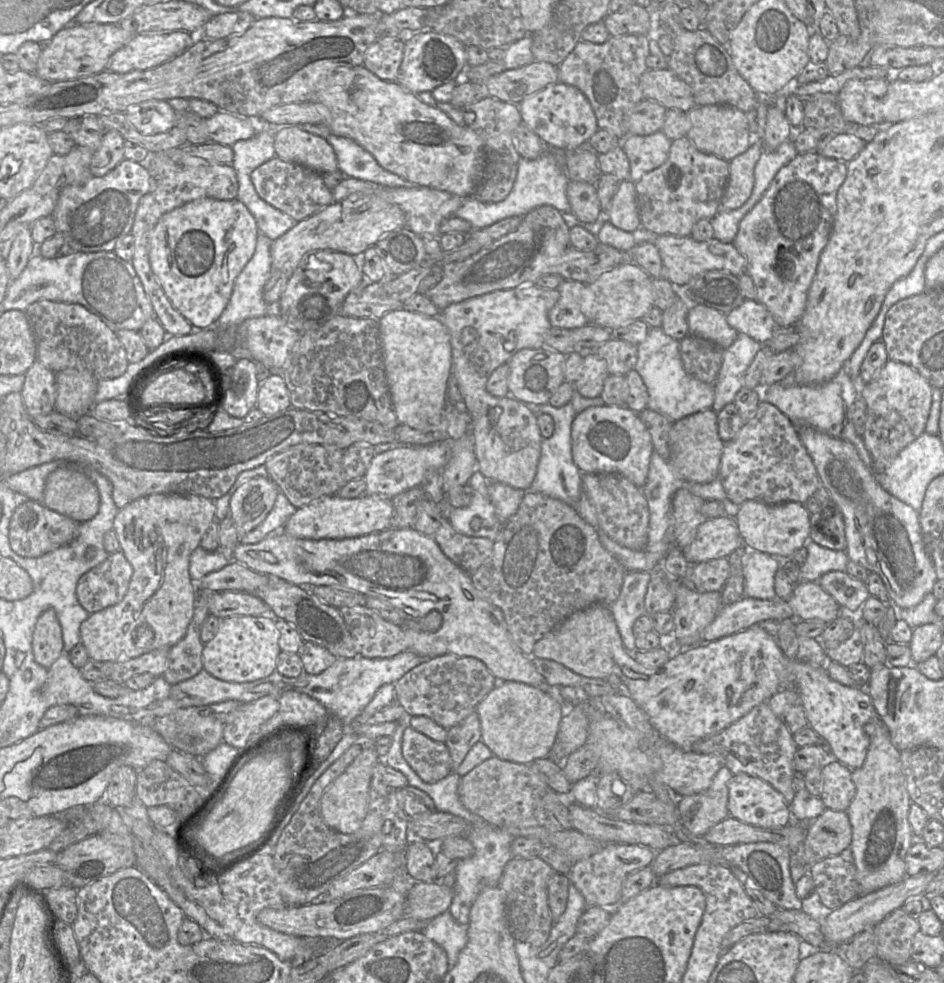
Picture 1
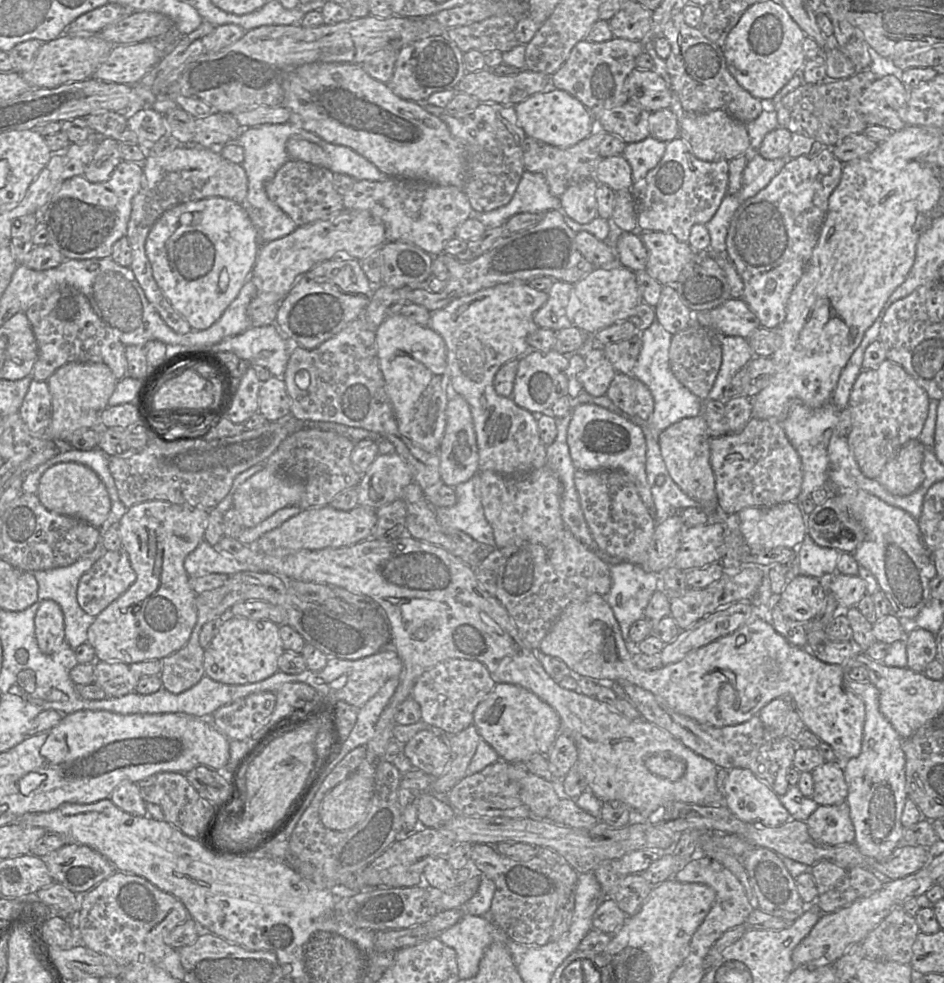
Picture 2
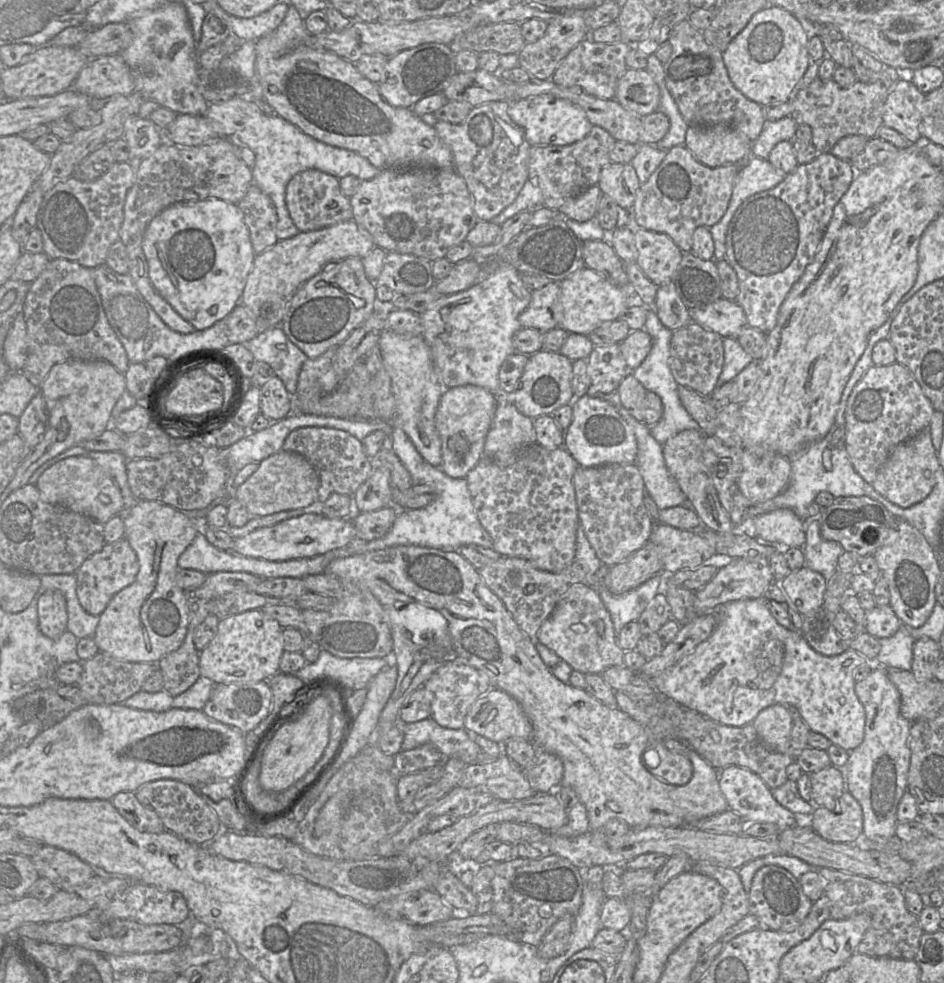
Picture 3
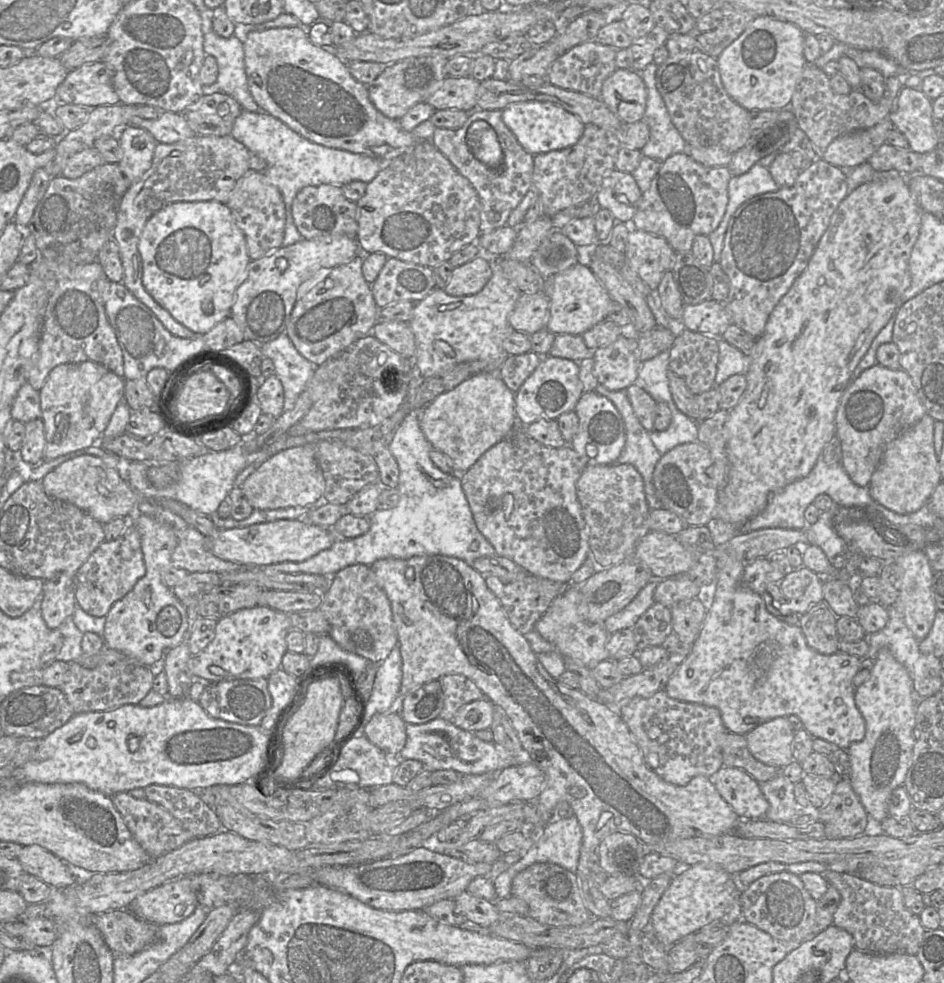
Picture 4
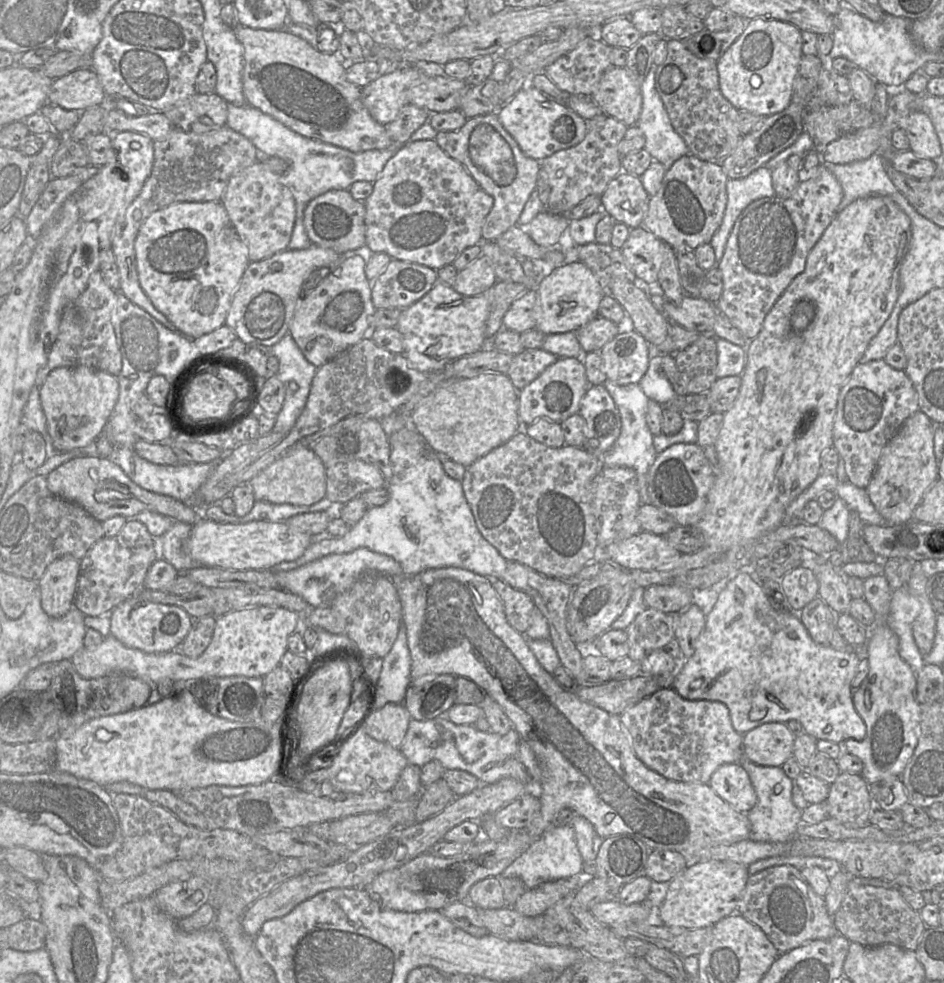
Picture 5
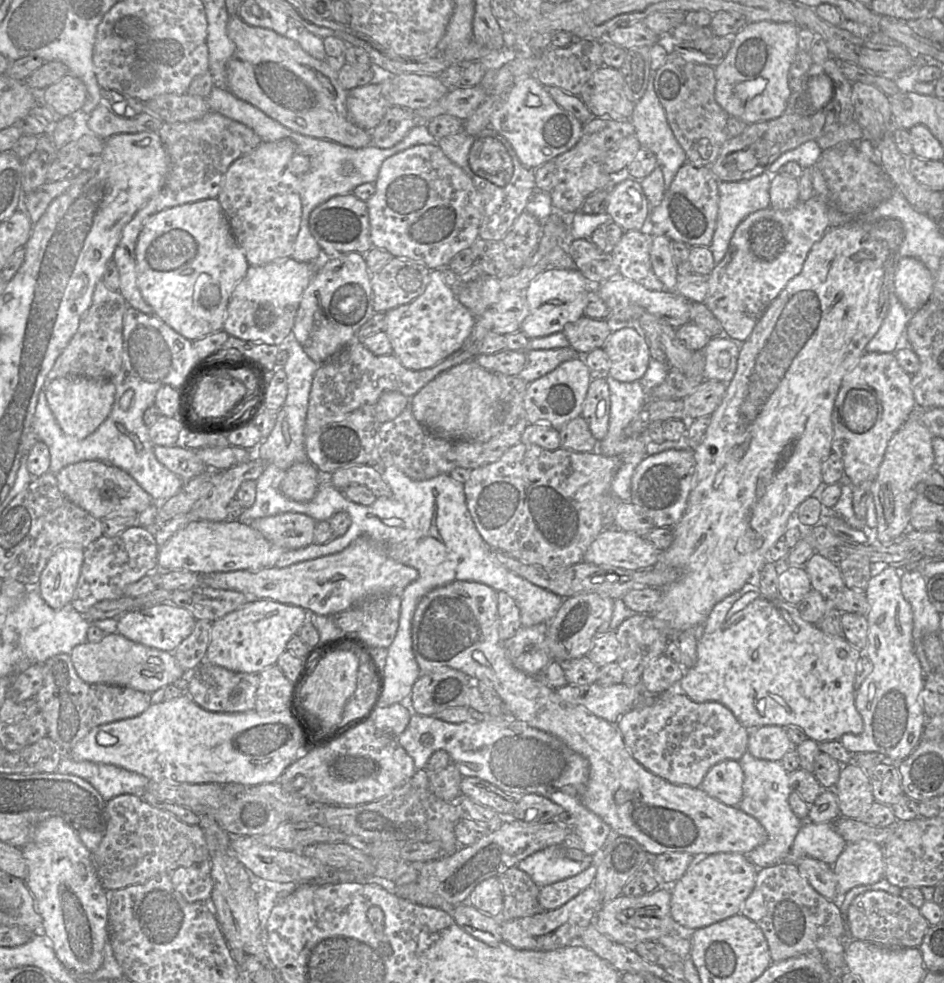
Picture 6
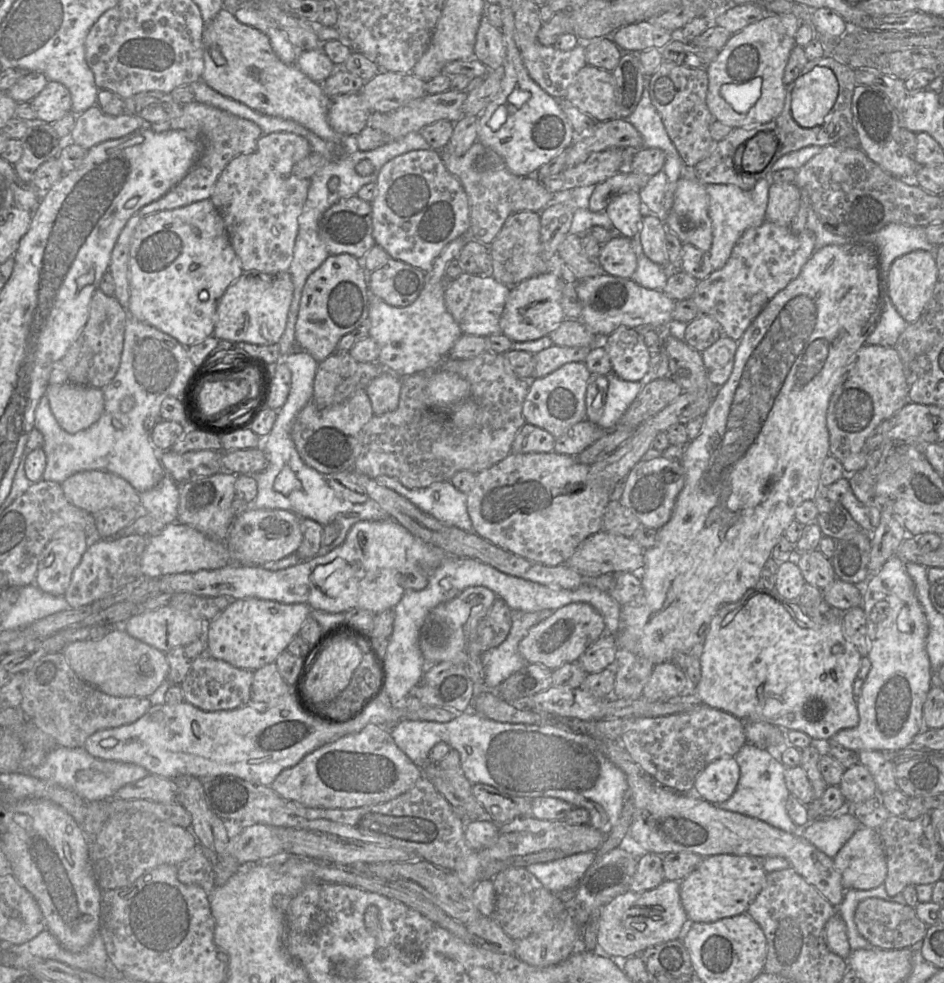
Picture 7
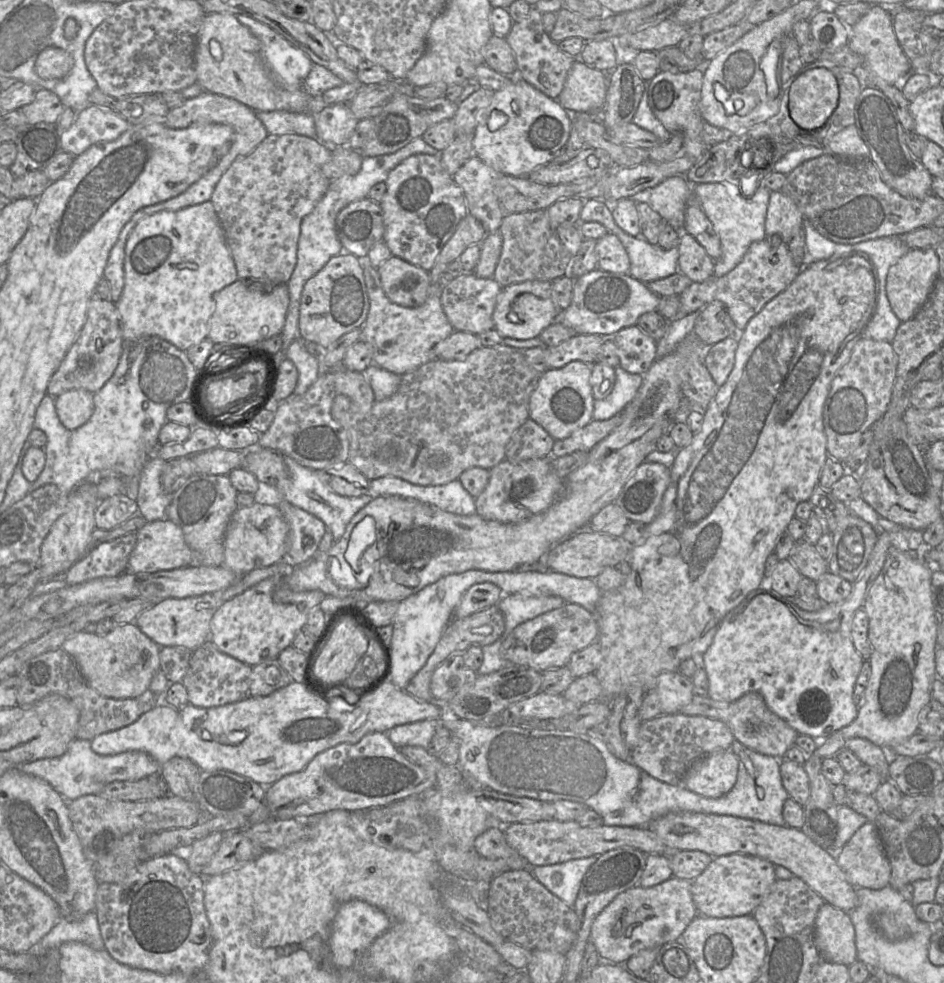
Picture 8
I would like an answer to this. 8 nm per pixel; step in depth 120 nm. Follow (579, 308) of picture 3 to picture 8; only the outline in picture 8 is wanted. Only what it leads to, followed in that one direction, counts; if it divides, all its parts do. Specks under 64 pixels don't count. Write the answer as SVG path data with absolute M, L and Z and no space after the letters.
M525 281L503 287L496 301L492 319L502 338L528 340L557 320L558 311L551 298L551 281Z

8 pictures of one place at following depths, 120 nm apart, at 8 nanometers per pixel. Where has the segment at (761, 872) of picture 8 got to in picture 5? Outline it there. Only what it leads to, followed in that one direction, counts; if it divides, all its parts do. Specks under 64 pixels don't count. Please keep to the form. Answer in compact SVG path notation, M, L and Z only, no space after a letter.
M718 860L702 861L686 867L667 884L666 895L658 908L655 921L666 927L690 930L711 927L721 919L736 913L750 876L747 867Z

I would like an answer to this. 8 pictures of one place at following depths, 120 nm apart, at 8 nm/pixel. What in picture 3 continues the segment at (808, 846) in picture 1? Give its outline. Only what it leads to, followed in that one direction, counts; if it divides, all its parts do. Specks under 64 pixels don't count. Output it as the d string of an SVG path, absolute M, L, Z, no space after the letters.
M845 790L834 810L815 807L806 820L823 839L836 843L857 843L863 837L863 814L857 800Z

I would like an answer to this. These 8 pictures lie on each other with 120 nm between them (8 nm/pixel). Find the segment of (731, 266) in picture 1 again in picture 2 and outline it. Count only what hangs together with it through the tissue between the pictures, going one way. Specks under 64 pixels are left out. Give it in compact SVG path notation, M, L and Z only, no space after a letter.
M640 232L640 237L648 253L645 271L661 285L675 285L686 265L700 254L673 234Z

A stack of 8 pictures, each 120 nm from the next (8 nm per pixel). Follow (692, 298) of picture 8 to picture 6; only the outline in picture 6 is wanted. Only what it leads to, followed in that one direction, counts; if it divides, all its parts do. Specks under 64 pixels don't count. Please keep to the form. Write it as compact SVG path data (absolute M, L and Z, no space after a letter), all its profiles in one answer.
M816 197L798 202L790 210L768 207L748 215L736 228L723 260L708 275L708 291L704 304L718 319L728 339L745 341L768 306L787 283L803 268L812 246L820 241L830 227L828 205Z

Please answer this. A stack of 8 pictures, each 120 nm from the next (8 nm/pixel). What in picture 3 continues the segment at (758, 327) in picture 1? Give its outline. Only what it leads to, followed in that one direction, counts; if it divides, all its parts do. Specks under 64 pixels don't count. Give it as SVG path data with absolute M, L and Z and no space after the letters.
M719 300L699 309L689 310L692 322L717 333L722 338L736 337L747 326L741 306L734 300Z

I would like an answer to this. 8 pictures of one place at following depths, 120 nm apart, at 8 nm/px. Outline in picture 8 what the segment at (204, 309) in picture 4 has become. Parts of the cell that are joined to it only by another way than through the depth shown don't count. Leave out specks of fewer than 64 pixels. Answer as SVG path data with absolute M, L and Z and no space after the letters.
M210 200L177 211L162 211L143 217L126 242L124 288L116 302L124 341L156 336L187 351L208 338L210 319L215 310L214 295L238 279L224 230Z

